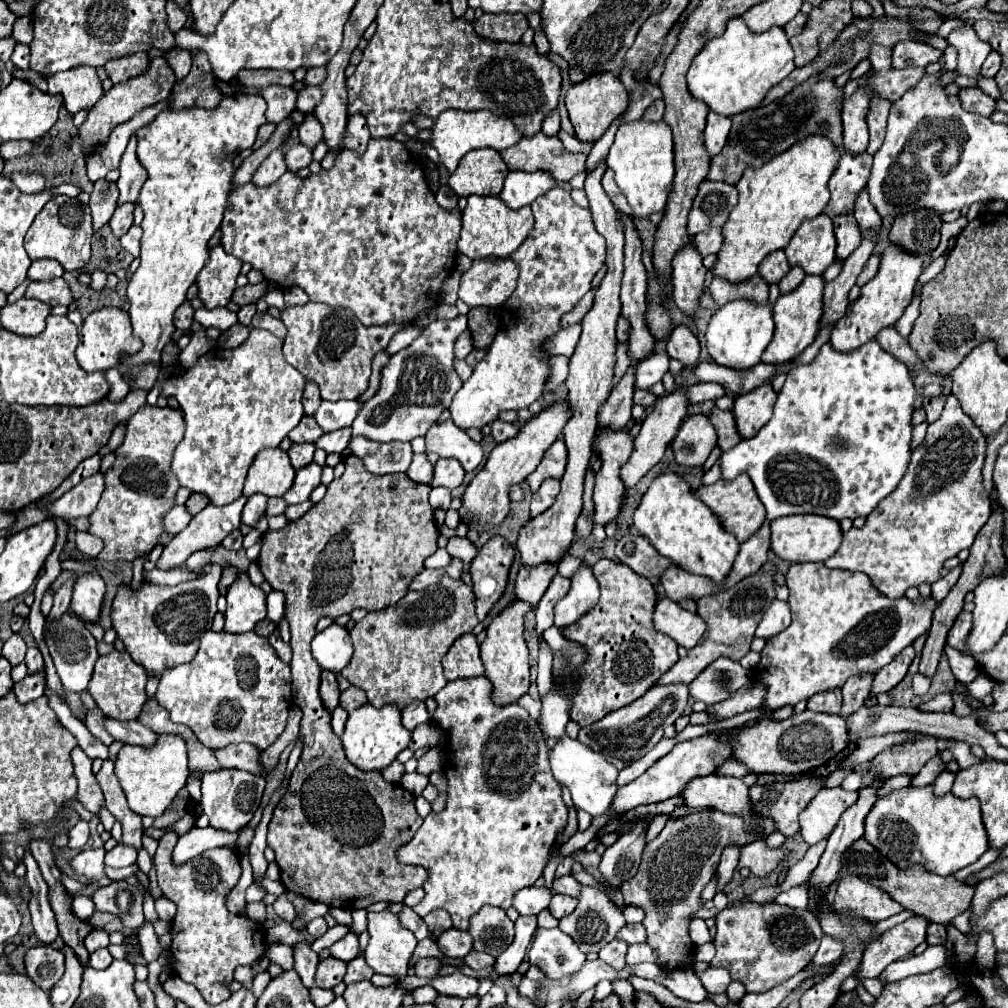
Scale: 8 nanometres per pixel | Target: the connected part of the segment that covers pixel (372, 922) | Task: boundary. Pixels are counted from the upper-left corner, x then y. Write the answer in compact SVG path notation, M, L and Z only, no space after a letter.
M390 911L368 913L370 943L364 951L366 963L382 975L406 977L408 963L418 945L412 931L398 923L398 917Z

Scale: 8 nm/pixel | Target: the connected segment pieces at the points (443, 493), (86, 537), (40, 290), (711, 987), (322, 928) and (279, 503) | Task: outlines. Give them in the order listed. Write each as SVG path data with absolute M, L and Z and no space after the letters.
M436 487L430 491L430 505L434 509L444 509L448 511L450 509L450 501L452 501L452 495L446 487Z
M80 531L76 533L76 545L78 545L78 551L82 551L84 555L88 557L98 557L98 553L102 551L102 545L104 541L88 531Z
M50 279L50 281L32 281L26 289L24 297L34 297L44 301L46 305L66 305L70 307L74 303L74 297L70 293L70 287L64 279Z
M708 967L706 971L698 973L700 981L704 983L704 987L710 991L710 993L724 993L728 989L728 985L732 983L732 977L726 969L714 969L714 967Z
M318 917L318 919L310 921L306 929L308 929L308 933L310 933L314 939L318 939L318 937L322 937L322 935L328 931L328 925L326 925L326 921L324 921L322 917Z
M270 497L270 499L268 499L268 507L266 507L266 515L268 515L268 517L272 517L272 515L282 515L286 507L288 507L288 505L284 503L282 497Z

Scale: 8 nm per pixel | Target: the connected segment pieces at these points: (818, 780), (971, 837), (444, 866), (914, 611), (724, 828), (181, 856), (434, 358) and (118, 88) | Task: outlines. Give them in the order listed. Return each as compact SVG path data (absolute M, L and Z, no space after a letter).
M800 775L790 783L754 785L750 787L752 809L760 815L768 815L776 821L776 827L784 835L794 835L798 831L798 813L808 805L808 801L824 787L826 777Z
M908 785L880 797L864 821L864 839L902 869L920 863L928 871L944 877L974 863L988 849L976 797L960 799L954 793L936 797L934 785Z
M468 677L468 679L456 679L452 683L446 683L444 689L440 689L436 693L436 701L438 701L438 709L432 717L432 721L436 721L442 729L450 729L450 741L448 741L448 749L446 749L446 761L444 761L444 775L450 783L450 793L448 793L448 803L446 803L446 809L442 813L430 813L420 831L416 831L416 835L412 837L412 841L408 841L406 845L402 845L396 853L398 861L404 863L404 865L422 865L430 871L428 875L428 881L424 883L424 891L426 891L426 897L416 905L412 907L414 913L418 913L420 917L426 917L432 909L444 909L450 913L452 917L452 923L454 927L458 929L468 929L468 919L482 907L482 905L498 905L502 909L508 909L512 905L512 897L518 889L522 887L528 887L528 885L534 885L534 881L542 875L542 869L548 861L548 845L554 843L556 839L556 833L562 831L568 823L568 807L564 805L562 801L562 787L560 783L552 777L550 769L548 769L548 747L544 745L544 737L540 733L540 727L538 723L528 715L526 709L518 707L516 703L510 703L510 705L496 705L492 701L492 683L486 679L486 677Z
M792 563L788 573L786 573L786 585L790 589L790 609L792 609L792 623L790 627L786 627L782 633L778 633L776 637L768 639L766 641L766 647L762 651L762 659L758 663L758 667L754 669L752 677L758 679L758 681L764 681L766 687L768 687L768 693L766 693L766 701L764 701L764 707L768 707L770 711L782 707L782 705L796 705L798 701L808 701L814 693L820 693L820 691L828 691L828 689L834 689L834 687L842 687L846 683L848 677L856 675L856 673L876 673L880 671L884 665L888 665L904 647L912 645L922 633L926 633L930 629L930 621L932 621L932 615L934 615L934 609L938 607L938 601L930 595L928 599L922 599L918 597L916 601L908 601L906 597L898 597L898 599L890 599L886 597L884 593L880 593L872 581L868 579L868 575L864 573L852 573L852 571L844 571L844 569L828 569L824 563Z
M704 809L678 819L670 817L662 833L644 847L638 875L622 885L622 895L626 905L634 905L644 911L646 917L642 925L648 933L646 943L654 947L658 967L676 971L690 963L690 957L694 955L694 943L688 935L688 925L692 921L690 915L702 907L700 893L712 879L720 863L720 853L728 843L744 845L744 849L740 849L738 869L748 867L758 877L770 875L784 859L784 849L768 849L764 839L754 839L758 839L758 835L748 833L738 817Z
M192 827L186 835L178 839L178 845L174 847L174 863L184 863L196 855L200 855L206 849L214 847L234 847L240 837L240 831L228 833L224 829L216 827Z
M466 315L454 319L436 319L424 327L418 339L406 349L390 357L390 363L382 369L380 391L364 403L364 409L356 415L352 423L354 435L364 435L374 441L410 441L424 435L428 427L450 407L452 397L462 387L452 361L454 361L454 341L466 331Z
M156 57L156 59L150 59L148 63L148 69L136 77L130 77L128 81L122 81L122 83L116 83L110 91L106 91L100 101L90 109L88 113L88 119L78 127L78 133L84 141L84 153L90 153L94 145L98 143L104 143L108 139L108 133L134 117L136 111L148 107L148 105L154 105L158 101L164 101L170 97L170 91L176 83L176 77L174 77L174 71L170 67L170 63L166 61L166 57Z

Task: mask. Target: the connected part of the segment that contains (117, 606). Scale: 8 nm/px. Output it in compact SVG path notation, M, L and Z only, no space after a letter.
M210 565L208 571L192 581L180 585L158 585L142 581L138 589L130 585L118 585L118 593L112 601L112 629L126 645L132 659L160 677L160 673L172 665L188 663L198 651L200 635L212 627L216 615L218 581L222 565Z

